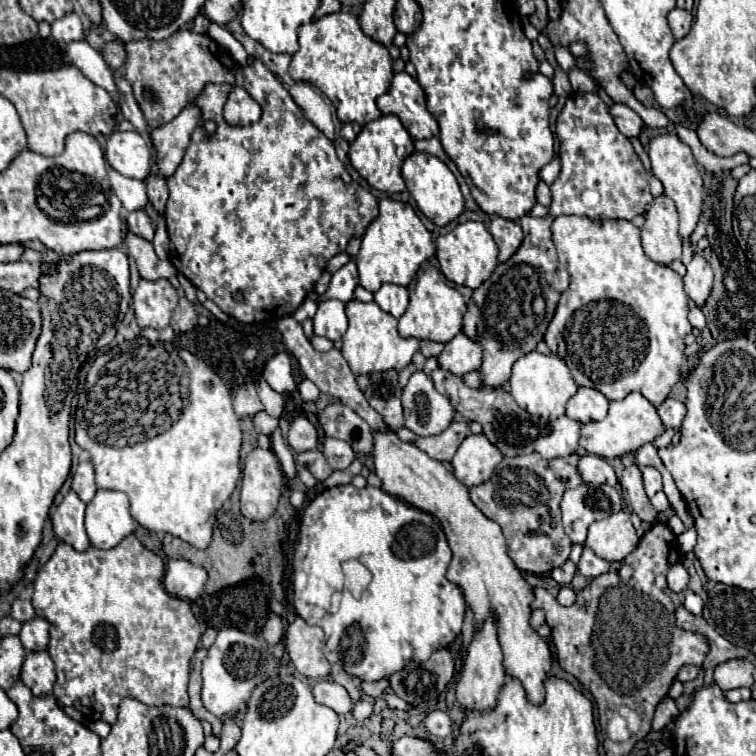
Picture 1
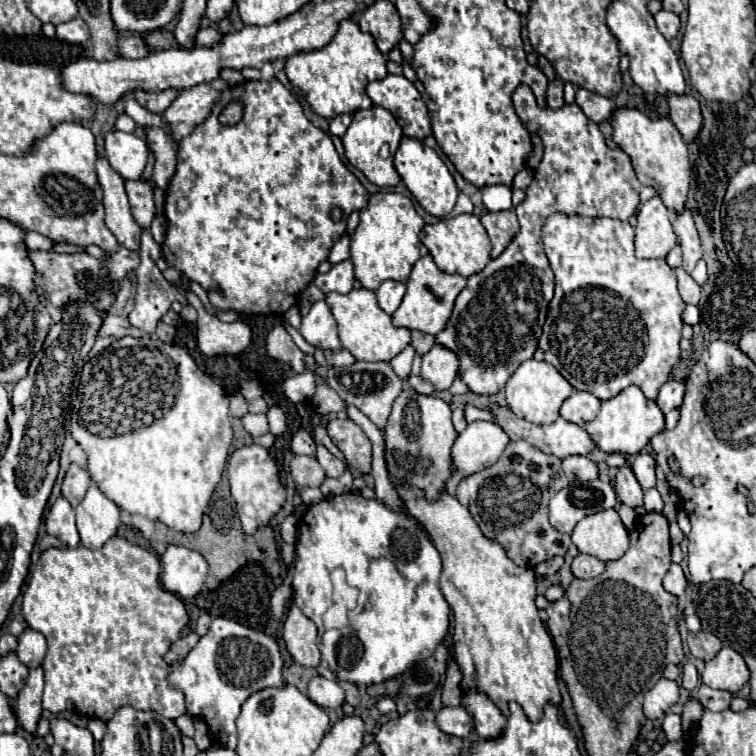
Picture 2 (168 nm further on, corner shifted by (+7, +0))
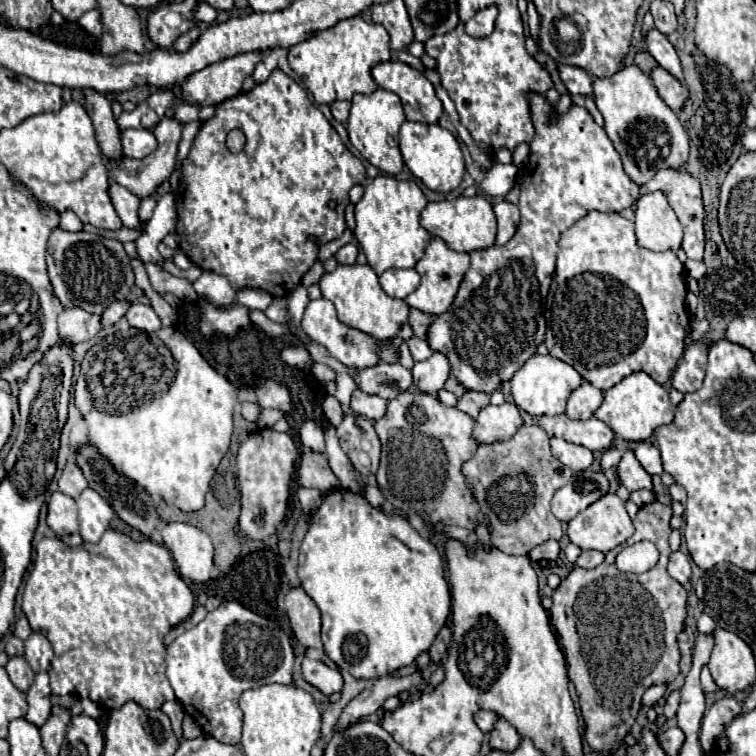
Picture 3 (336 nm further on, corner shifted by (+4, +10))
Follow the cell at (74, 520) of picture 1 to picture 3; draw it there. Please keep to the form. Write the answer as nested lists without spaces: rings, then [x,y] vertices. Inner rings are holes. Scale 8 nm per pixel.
[[[52,492],[48,500],[46,522],[58,536],[70,536],[78,532],[76,516],[78,516],[76,502],[70,496],[64,496],[62,492]]]

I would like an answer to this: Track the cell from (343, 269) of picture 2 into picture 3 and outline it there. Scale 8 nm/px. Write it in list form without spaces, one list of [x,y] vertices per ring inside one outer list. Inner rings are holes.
[[[354,242],[342,246],[342,248],[336,252],[336,260],[338,260],[340,264],[354,264],[356,258],[358,258],[358,246],[356,246]]]

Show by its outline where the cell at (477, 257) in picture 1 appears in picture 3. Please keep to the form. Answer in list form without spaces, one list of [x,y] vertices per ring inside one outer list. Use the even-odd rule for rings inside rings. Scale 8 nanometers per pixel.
[[[472,196],[472,198],[456,198],[456,200],[440,200],[440,202],[428,202],[428,206],[420,214],[420,224],[432,234],[442,238],[452,250],[458,252],[472,252],[476,248],[488,248],[494,246],[496,240],[496,214],[492,210],[492,204],[484,196]]]

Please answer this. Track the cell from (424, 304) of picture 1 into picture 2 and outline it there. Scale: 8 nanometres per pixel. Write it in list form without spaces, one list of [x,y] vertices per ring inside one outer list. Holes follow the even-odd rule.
[[[427,254],[423,258],[419,258],[407,278],[407,294],[401,302],[401,306],[397,308],[397,312],[393,314],[393,324],[399,326],[399,328],[409,328],[409,330],[419,330],[423,334],[431,334],[431,336],[437,336],[451,312],[453,312],[453,304],[455,304],[455,298],[459,296],[459,292],[465,288],[467,284],[467,278],[459,276],[459,274],[445,274],[441,272],[433,258]]]

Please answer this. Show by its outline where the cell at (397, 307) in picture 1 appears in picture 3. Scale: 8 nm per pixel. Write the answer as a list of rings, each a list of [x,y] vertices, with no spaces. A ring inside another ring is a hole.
[[[392,268],[380,276],[382,290],[392,298],[406,298],[418,288],[418,284],[420,284],[420,274],[414,268],[410,270]]]

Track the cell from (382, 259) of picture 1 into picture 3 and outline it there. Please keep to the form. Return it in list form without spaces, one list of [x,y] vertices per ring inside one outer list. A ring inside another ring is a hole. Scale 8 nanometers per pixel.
[[[376,176],[366,188],[360,202],[354,206],[356,228],[354,236],[368,258],[368,264],[380,276],[388,268],[414,268],[422,258],[430,234],[420,224],[420,212],[428,200],[414,180],[396,180],[392,176]]]

